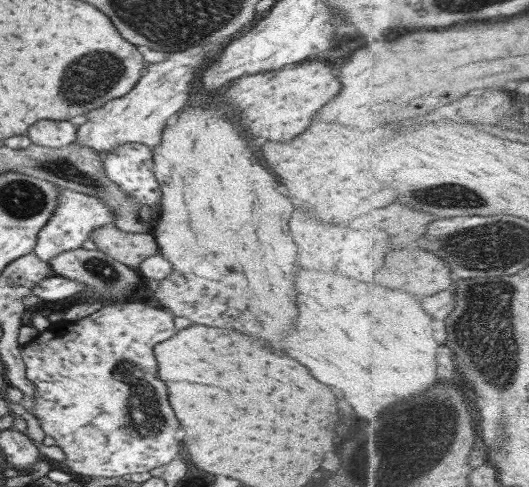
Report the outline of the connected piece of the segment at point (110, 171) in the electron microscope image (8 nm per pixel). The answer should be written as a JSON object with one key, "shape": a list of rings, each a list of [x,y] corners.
{"shape":[[[122,143],[111,153],[99,153],[104,174],[128,195],[137,207],[160,205],[160,191],[154,178],[151,149],[142,143]]]}

